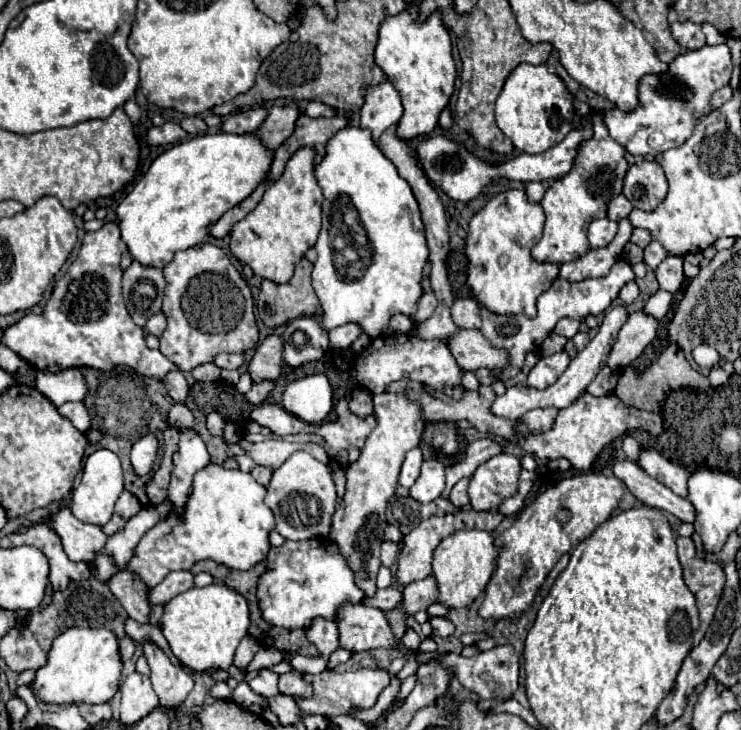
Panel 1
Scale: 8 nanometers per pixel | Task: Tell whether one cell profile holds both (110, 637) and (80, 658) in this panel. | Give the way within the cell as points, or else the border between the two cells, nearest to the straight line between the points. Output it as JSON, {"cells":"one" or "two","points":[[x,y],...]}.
{"cells":"one","points":[[102,634]]}

